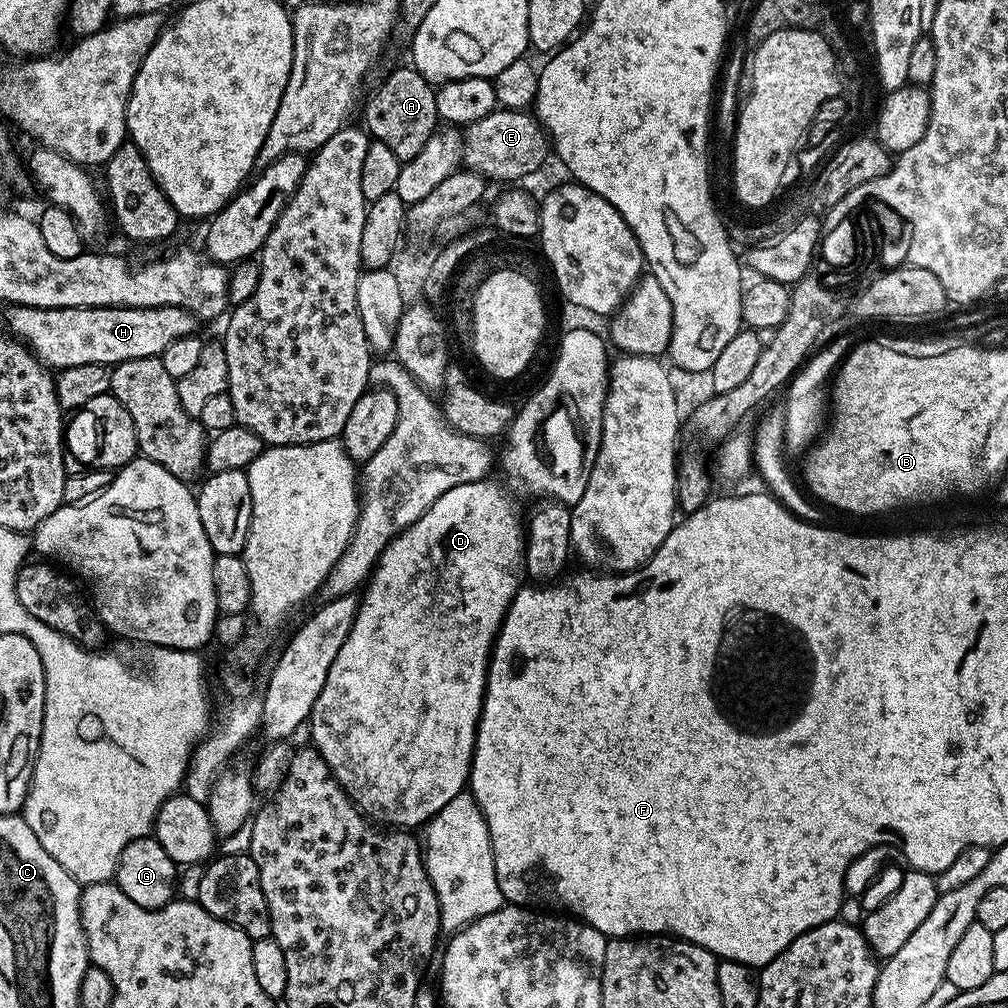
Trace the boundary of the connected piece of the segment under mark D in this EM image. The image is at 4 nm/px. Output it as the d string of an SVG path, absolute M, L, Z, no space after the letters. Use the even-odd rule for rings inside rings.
M485 478L478 482L470 482L462 486L454 486L454 490L446 490L446 494L442 494L442 498L438 498L438 502L434 502L426 510L426 514L422 514L422 518L418 518L418 522L414 522L406 530L402 530L393 540L388 543L386 550L380 555L372 575L368 577L362 588L360 596L360 605L358 606L358 614L354 618L354 626L350 626L350 634L346 638L346 642L342 642L342 650L338 650L338 658L334 658L334 662L330 666L330 674L326 674L326 686L322 686L322 694L318 694L318 702L314 702L314 710L310 717L310 729L312 728L311 747L316 749L318 755L324 759L326 766L330 766L330 770L334 774L334 778L342 786L342 790L350 797L352 803L368 817L369 820L380 826L391 826L396 830L416 830L421 826L427 825L434 814L438 814L438 810L442 810L442 806L446 806L446 802L450 802L455 796L461 795L465 791L468 783L468 775L470 774L470 766L472 765L472 755L474 754L474 746L476 745L476 731L478 730L478 722L482 714L482 706L484 705L484 691L486 690L486 682L488 681L488 662L492 658L492 646L496 642L496 636L500 632L500 627L504 621L504 615L508 613L508 607L512 599L516 597L516 593L520 591L526 580L526 569L524 566L524 546L526 543L526 524L520 520L520 508L516 504L512 504L512 500L508 497L508 492L493 478Z

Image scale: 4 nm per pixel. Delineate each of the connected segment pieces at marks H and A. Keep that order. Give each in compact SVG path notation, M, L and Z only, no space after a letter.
M13 304L7 309L4 320L8 323L7 331L19 338L31 348L40 363L52 370L61 370L87 364L115 366L134 358L161 356L178 338L186 338L197 331L198 321L193 312L187 312L174 306L161 308L27 308Z
M396 68L369 98L364 108L364 120L372 140L390 146L390 150L394 150L402 162L413 160L422 146L426 146L426 142L430 142L430 138L438 131L436 88L429 84L417 68Z

